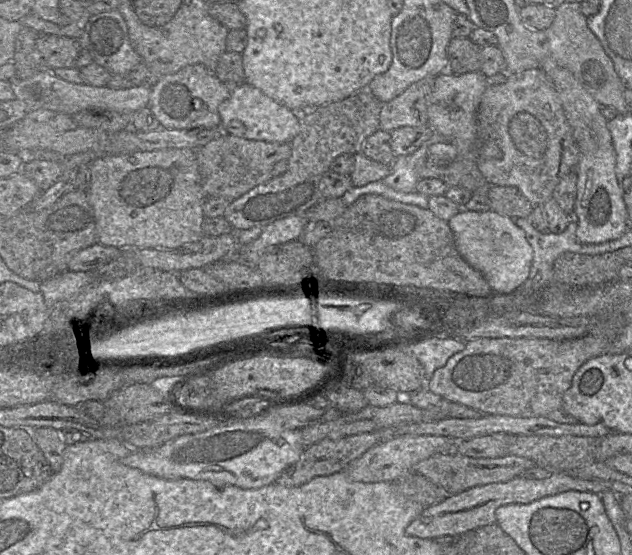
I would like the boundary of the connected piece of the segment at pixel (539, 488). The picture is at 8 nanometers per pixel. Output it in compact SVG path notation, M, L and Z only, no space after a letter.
M553 472L550 477L541 480L532 480L523 477L517 477L508 482L491 483L483 486L473 487L459 494L449 496L440 503L426 507L420 517L413 520L407 526L405 532L408 536L423 539L433 539L448 535L457 538L466 532L496 523L496 509L503 505L516 503L528 504L543 497L556 495L570 490L576 490L580 492L591 492L596 494L601 494L605 491L608 491L604 483L601 483L599 481L583 480L574 477L568 472Z

